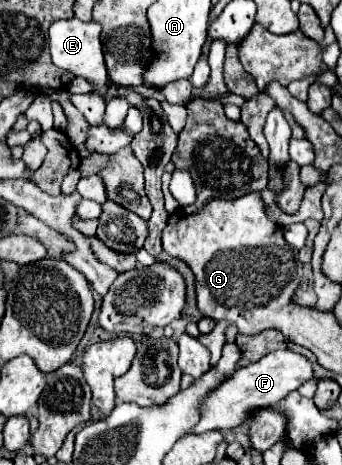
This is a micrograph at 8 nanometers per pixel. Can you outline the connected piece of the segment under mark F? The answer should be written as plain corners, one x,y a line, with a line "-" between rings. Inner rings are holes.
292,350
270,352
268,356
260,358
258,362
250,366
238,368
230,378
226,378
216,390
208,394
208,398
204,400
202,418
198,426
192,428
192,434
236,428
246,422
252,410
280,402
282,396
288,396
288,392
298,390
308,380
314,380
314,368
312,368
312,362
304,354
298,354

